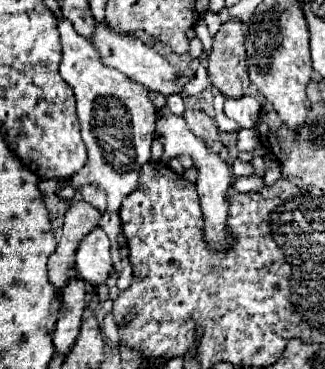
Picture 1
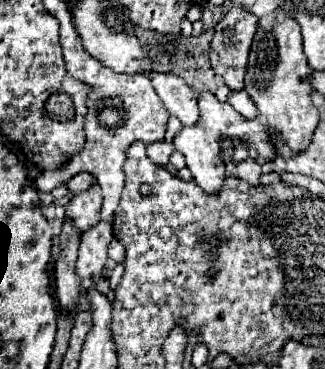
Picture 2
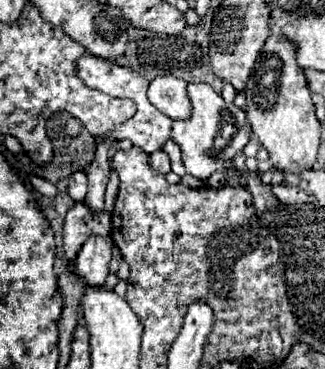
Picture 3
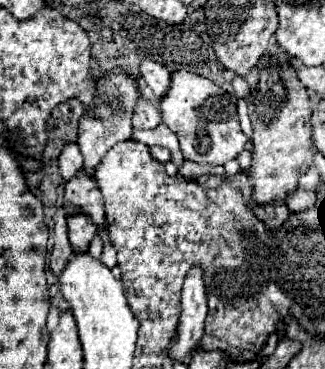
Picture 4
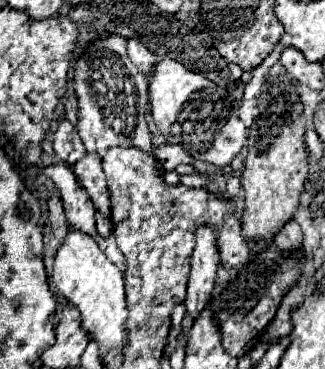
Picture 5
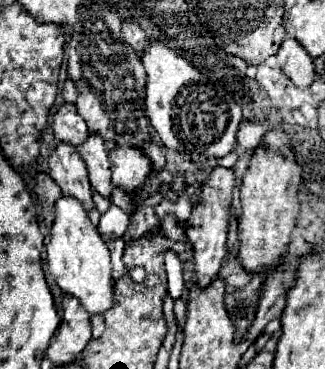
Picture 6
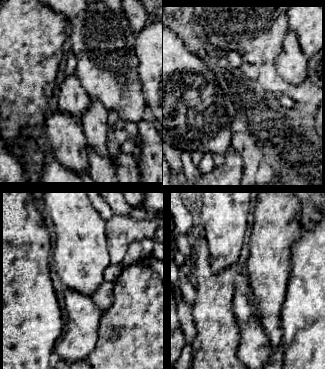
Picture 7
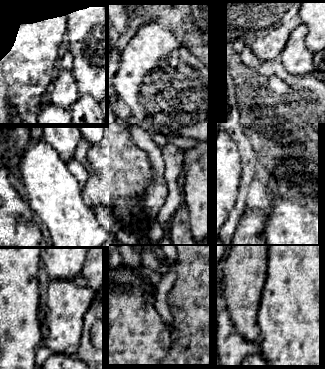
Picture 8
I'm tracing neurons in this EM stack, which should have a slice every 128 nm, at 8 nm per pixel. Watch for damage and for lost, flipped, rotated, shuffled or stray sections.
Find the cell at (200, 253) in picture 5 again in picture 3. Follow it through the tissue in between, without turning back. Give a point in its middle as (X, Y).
(183, 358)

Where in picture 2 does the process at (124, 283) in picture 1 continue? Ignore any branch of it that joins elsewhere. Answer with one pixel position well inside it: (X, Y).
(117, 253)

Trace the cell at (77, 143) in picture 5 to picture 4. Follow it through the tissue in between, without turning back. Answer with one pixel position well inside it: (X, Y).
(71, 162)

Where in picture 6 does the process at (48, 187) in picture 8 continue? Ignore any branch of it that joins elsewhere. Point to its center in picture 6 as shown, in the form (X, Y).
(79, 261)

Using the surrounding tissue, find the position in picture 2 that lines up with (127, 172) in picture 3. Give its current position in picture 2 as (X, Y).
(123, 163)

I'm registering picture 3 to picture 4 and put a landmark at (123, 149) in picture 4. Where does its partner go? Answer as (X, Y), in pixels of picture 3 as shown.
(127, 158)

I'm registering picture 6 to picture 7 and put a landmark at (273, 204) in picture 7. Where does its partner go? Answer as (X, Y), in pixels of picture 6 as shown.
(262, 200)

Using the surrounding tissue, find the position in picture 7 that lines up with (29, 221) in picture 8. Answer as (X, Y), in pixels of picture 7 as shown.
(35, 219)

